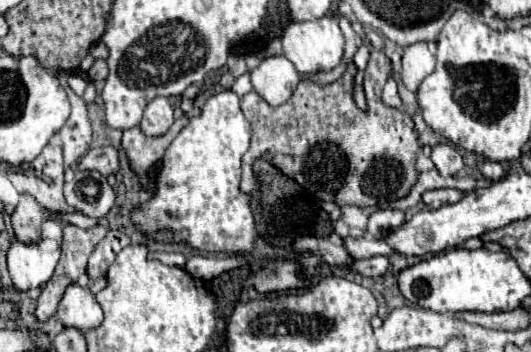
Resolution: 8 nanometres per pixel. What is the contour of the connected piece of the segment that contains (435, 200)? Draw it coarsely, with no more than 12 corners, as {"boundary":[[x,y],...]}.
{"boundary":[[435,189],[423,195],[431,209],[461,201],[465,193],[459,189]]}

